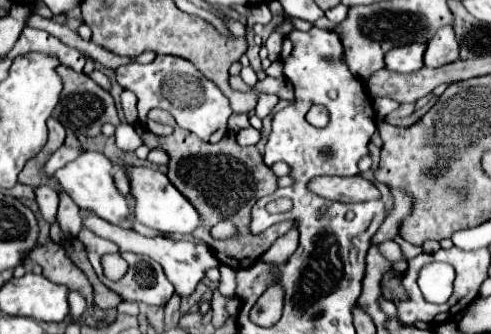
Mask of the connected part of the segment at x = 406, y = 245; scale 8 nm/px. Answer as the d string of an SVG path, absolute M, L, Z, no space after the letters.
M397 235L393 240L401 247L401 250L407 260L423 253L423 248L421 246L410 244L409 242L403 240L400 235Z

